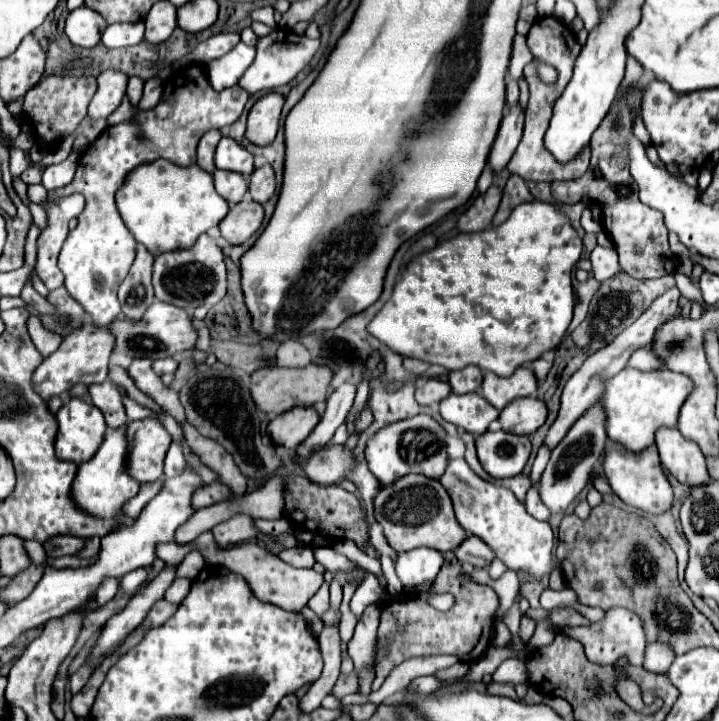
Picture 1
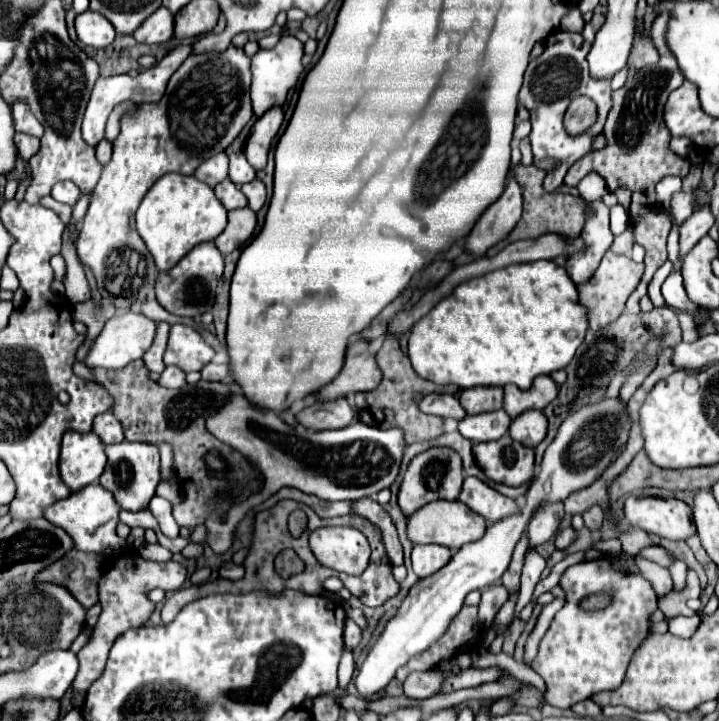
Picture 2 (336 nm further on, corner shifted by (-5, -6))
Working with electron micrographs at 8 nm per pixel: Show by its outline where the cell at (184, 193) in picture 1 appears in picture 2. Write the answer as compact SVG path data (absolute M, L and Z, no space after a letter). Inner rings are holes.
M164 174L144 196L136 210L136 230L150 250L160 272L170 270L196 244L214 240L226 228L228 210L220 204L214 190L194 176Z

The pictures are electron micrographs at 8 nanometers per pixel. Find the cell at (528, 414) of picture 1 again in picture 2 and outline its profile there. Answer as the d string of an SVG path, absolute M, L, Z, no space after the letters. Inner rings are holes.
M526 410L510 424L510 436L530 448L536 448L546 438L546 416L540 410Z

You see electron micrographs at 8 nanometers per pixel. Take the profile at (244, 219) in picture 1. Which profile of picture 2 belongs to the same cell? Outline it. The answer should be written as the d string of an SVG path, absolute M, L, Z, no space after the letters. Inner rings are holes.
M246 206L240 210L228 212L228 226L226 230L216 238L218 250L226 256L236 248L242 248L256 230L256 214Z

